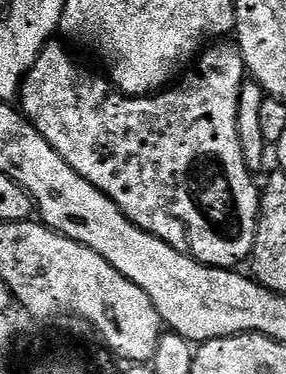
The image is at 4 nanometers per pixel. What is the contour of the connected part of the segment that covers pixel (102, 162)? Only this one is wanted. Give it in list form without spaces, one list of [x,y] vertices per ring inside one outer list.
[[[228,39],[209,44],[199,54],[200,69],[189,68],[175,84],[155,95],[128,97],[115,88],[107,76],[95,77],[90,70],[83,69],[62,46],[56,44],[45,45],[44,50],[38,55],[34,67],[30,67],[30,71],[20,82],[18,94],[19,108],[28,118],[29,123],[42,135],[42,139],[46,139],[46,143],[50,143],[50,147],[54,151],[58,151],[58,155],[62,155],[62,159],[66,159],[66,163],[70,163],[70,167],[74,167],[74,171],[78,171],[78,175],[82,175],[82,179],[94,183],[94,187],[98,187],[98,191],[102,191],[109,197],[142,231],[170,243],[170,247],[182,251],[187,257],[193,257],[203,265],[212,265],[216,269],[232,269],[239,266],[236,265],[239,261],[247,262],[251,258],[254,247],[261,186],[252,182],[253,170],[248,168],[246,159],[242,155],[242,147],[238,143],[238,95],[246,80],[244,56],[239,45]]]

